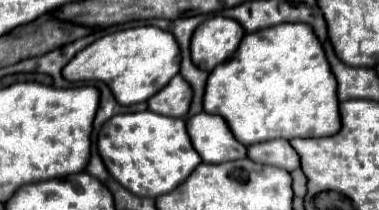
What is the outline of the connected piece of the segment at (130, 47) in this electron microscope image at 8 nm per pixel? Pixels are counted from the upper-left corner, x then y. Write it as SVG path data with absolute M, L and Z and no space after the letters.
M139 26L107 34L95 40L63 68L63 76L69 82L101 80L111 88L119 104L131 106L155 96L163 86L167 86L167 82L173 76L179 74L179 66L181 66L181 50L175 38L161 28Z

